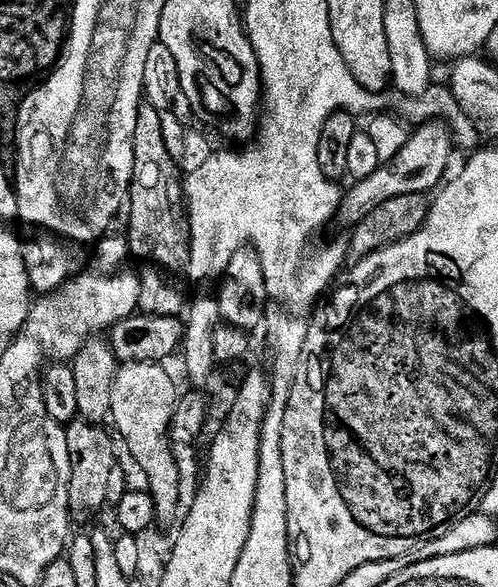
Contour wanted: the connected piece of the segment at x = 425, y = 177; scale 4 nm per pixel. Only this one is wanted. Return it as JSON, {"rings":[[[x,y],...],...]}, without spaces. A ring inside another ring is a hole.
{"rings":[[[434,120],[420,124],[410,134],[405,147],[397,153],[394,159],[385,164],[380,164],[371,177],[367,177],[365,180],[361,181],[355,181],[351,185],[352,189],[355,190],[355,195],[357,195],[359,203],[363,205],[363,216],[367,217],[367,215],[371,214],[379,205],[385,203],[385,201],[389,201],[389,199],[393,199],[393,197],[399,197],[399,195],[405,194],[426,194],[430,192],[429,189],[432,188],[431,190],[434,190],[444,180],[443,175],[451,161],[452,151],[455,151],[455,145],[452,132],[447,123]]]}

